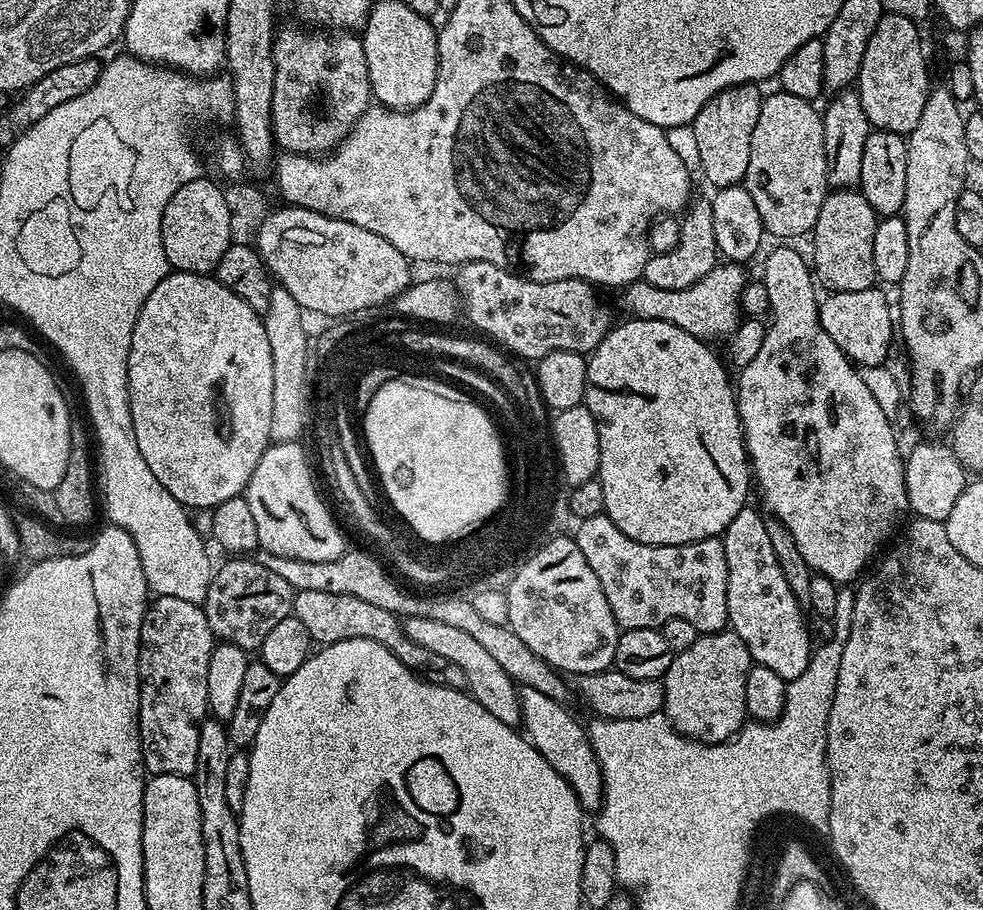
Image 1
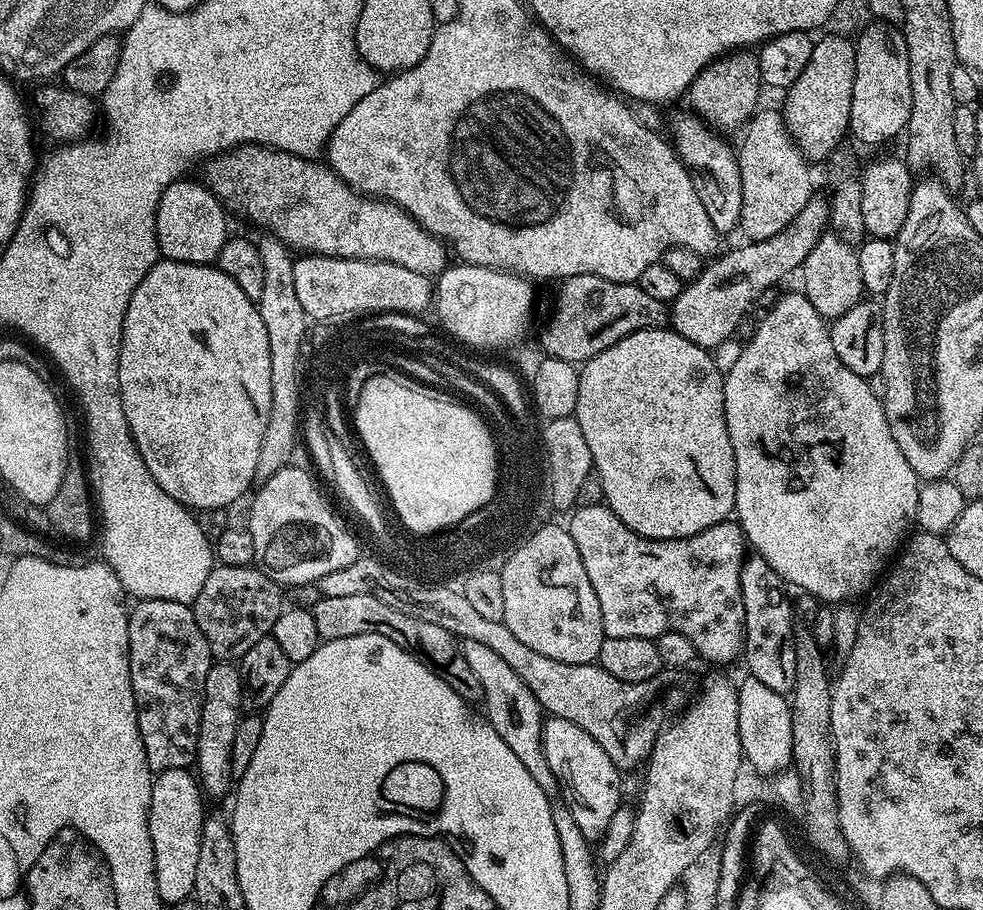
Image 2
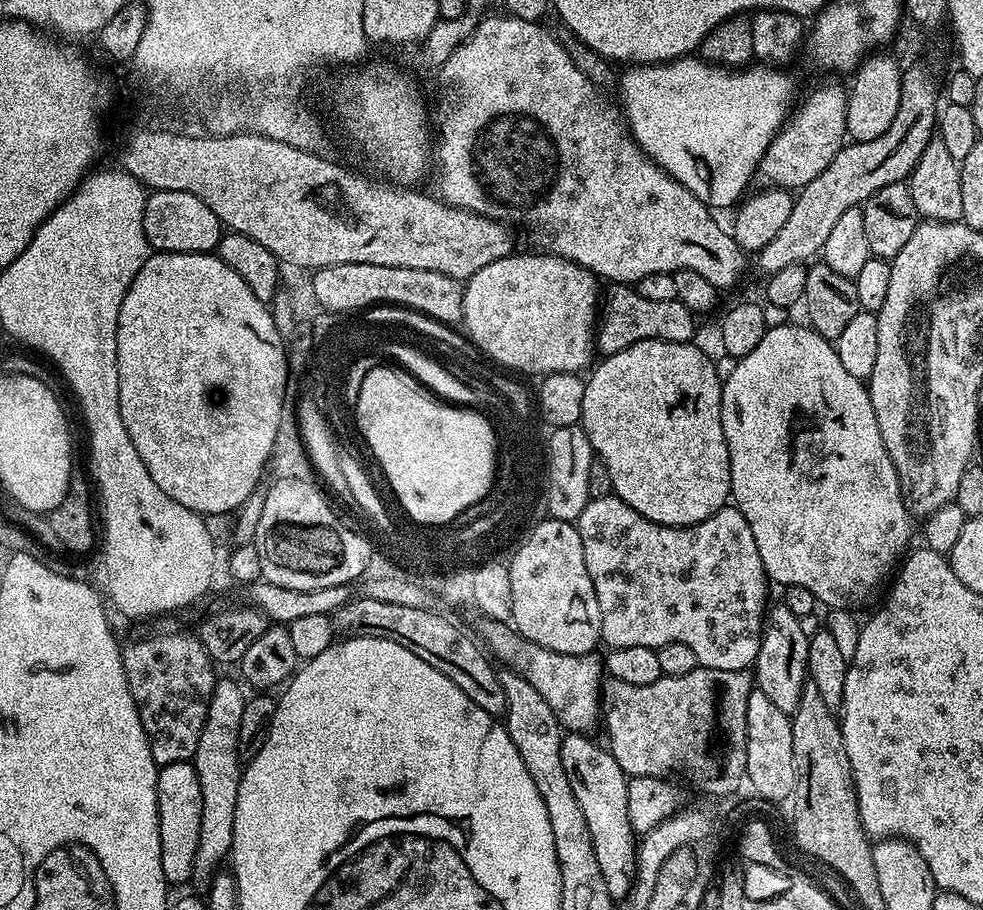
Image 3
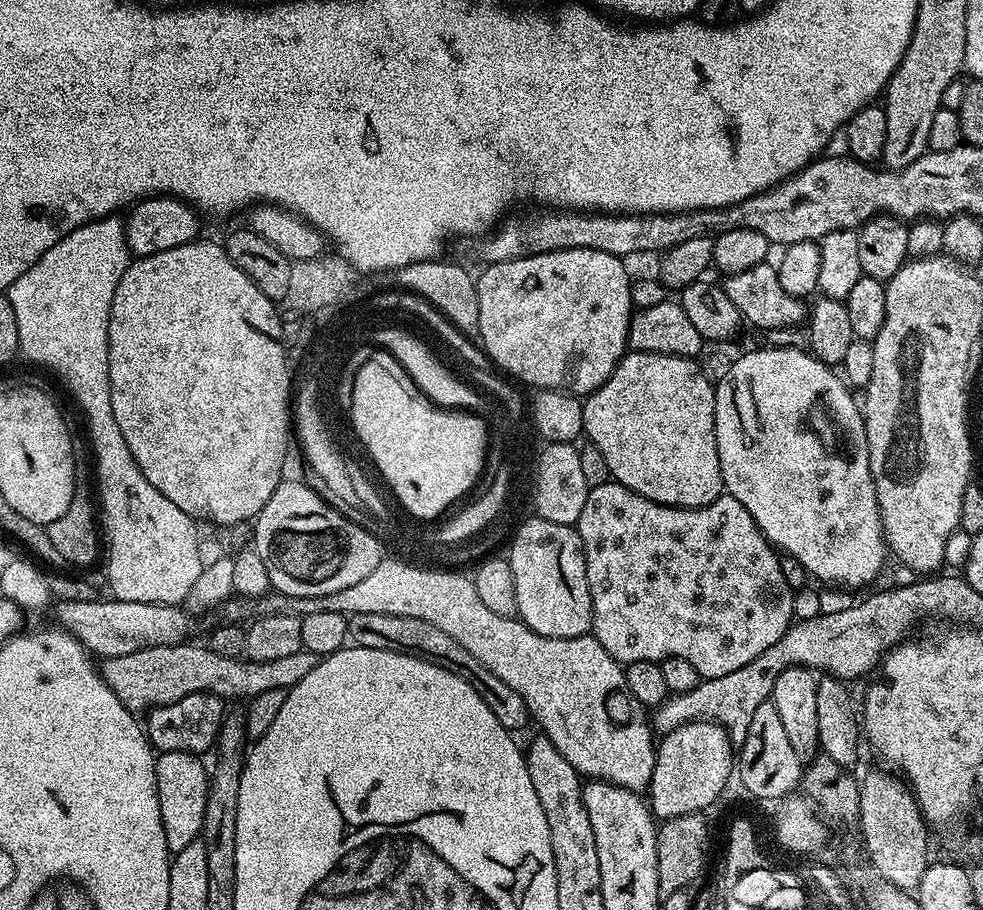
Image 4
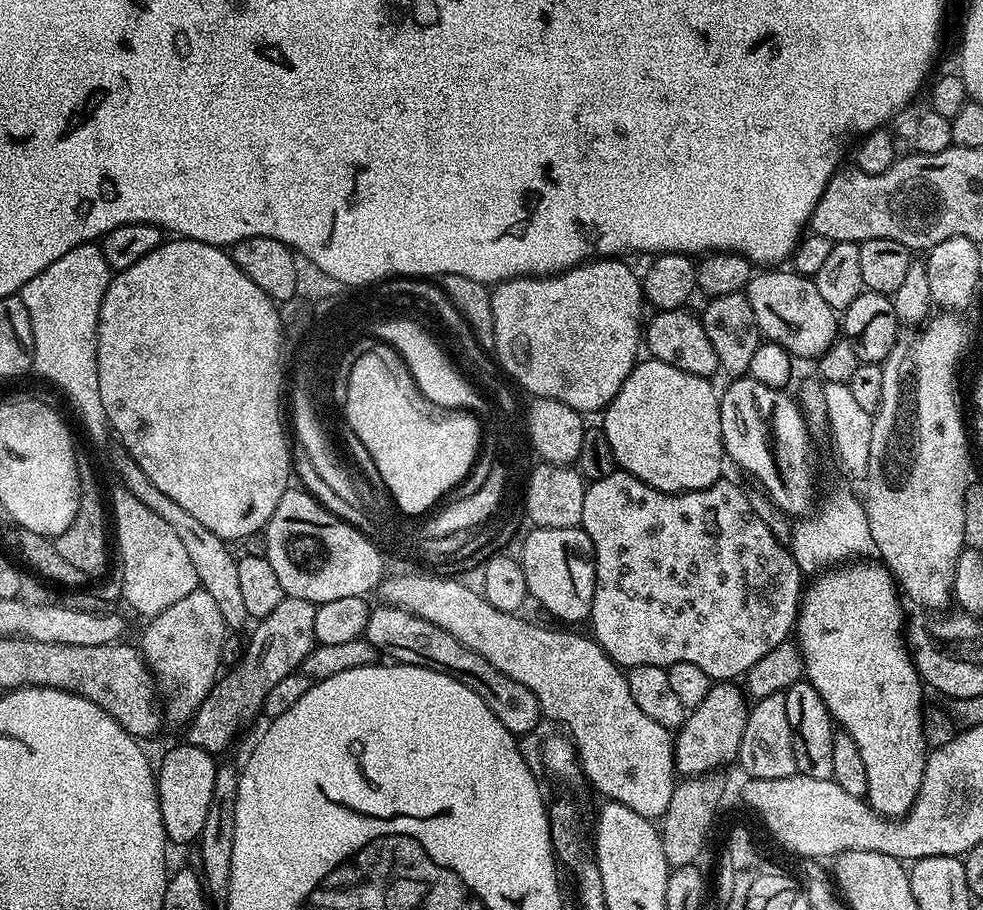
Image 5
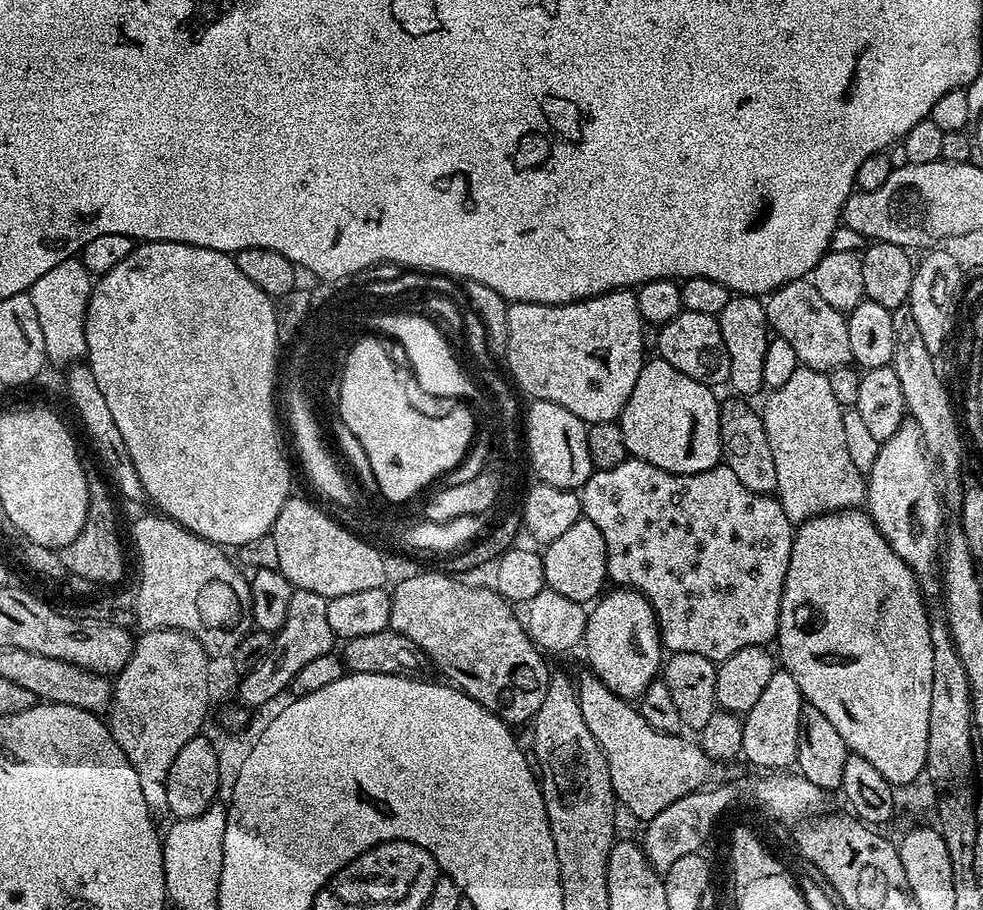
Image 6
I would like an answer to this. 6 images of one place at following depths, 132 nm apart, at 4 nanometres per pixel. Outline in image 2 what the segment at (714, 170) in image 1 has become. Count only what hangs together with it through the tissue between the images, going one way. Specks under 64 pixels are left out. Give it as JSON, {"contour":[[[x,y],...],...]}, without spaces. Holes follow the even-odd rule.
{"contour":[[[737,50],[706,65],[688,87],[686,100],[692,103],[693,110],[697,112],[693,113],[709,129],[725,134],[724,132],[732,132],[735,128],[743,129],[761,107],[760,88],[762,89],[759,55],[752,50]]]}

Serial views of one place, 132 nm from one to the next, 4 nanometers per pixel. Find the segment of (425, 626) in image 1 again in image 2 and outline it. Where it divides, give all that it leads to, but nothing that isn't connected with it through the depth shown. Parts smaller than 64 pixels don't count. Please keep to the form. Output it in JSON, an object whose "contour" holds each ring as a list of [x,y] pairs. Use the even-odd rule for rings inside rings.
{"contour":[[[464,640],[460,649],[470,665],[470,670],[474,670],[478,682],[482,682],[484,691],[482,712],[494,726],[494,730],[498,730],[498,738],[502,738],[502,742],[506,742],[506,746],[514,750],[514,755],[522,761],[522,766],[526,766],[526,770],[530,770],[534,782],[538,782],[538,786],[542,786],[544,792],[559,793],[560,783],[550,770],[550,762],[546,762],[546,754],[542,746],[542,730],[546,713],[541,708],[538,698],[530,694],[530,686],[526,686],[526,682],[522,682],[518,674],[514,674],[513,668],[497,652],[490,650],[490,646],[482,642]]]}

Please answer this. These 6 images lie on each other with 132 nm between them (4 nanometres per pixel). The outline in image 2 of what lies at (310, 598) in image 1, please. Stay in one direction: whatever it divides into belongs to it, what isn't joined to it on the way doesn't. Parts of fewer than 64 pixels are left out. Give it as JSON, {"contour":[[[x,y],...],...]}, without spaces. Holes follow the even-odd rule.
{"contour":[[[349,594],[339,598],[320,596],[310,610],[314,614],[314,623],[318,626],[321,641],[337,640],[338,638],[354,638],[358,634],[382,634],[382,638],[390,638],[402,650],[418,657],[426,667],[434,670],[454,694],[466,701],[476,702],[484,695],[482,682],[460,649],[461,641],[450,634],[450,630],[442,630],[442,626],[434,626],[434,622],[422,622],[422,618],[410,618],[410,614],[401,614],[394,606],[386,606],[379,598],[370,594]]]}

